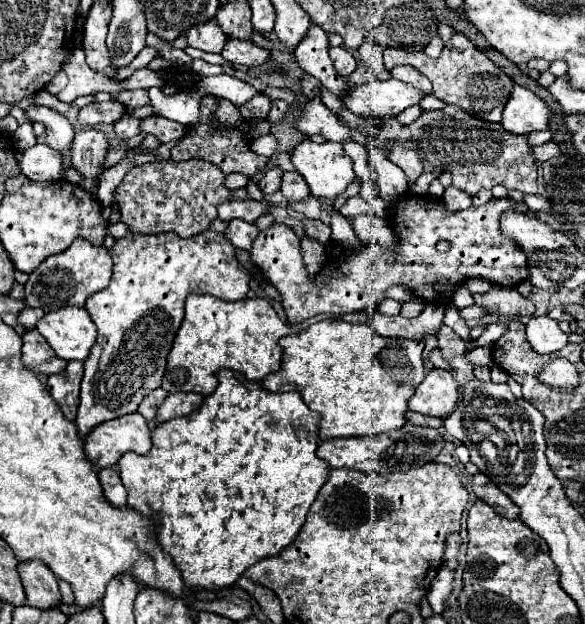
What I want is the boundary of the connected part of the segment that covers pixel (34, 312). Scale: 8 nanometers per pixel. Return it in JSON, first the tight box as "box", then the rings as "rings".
{"box":[20,305,44,329],"rings":[[[26,305],[26,309],[20,313],[20,323],[24,325],[24,327],[28,327],[28,329],[32,329],[40,319],[42,319],[42,315],[44,315],[44,311],[42,309],[32,309],[32,307],[28,307]]]}

